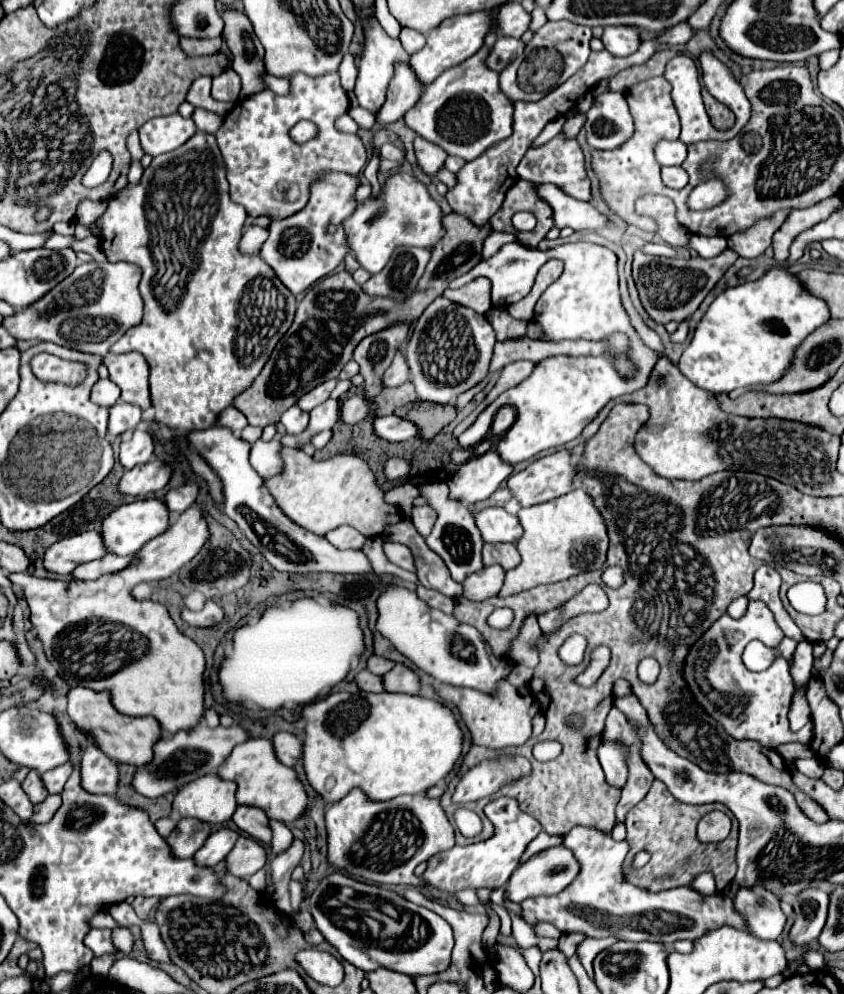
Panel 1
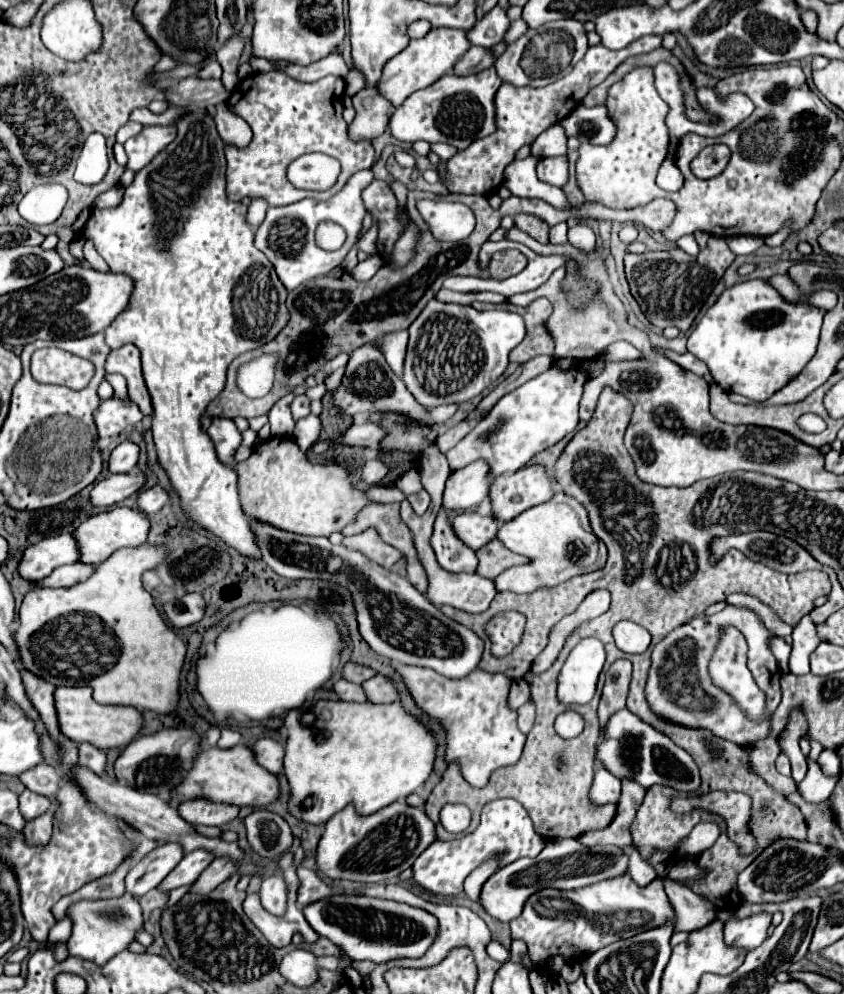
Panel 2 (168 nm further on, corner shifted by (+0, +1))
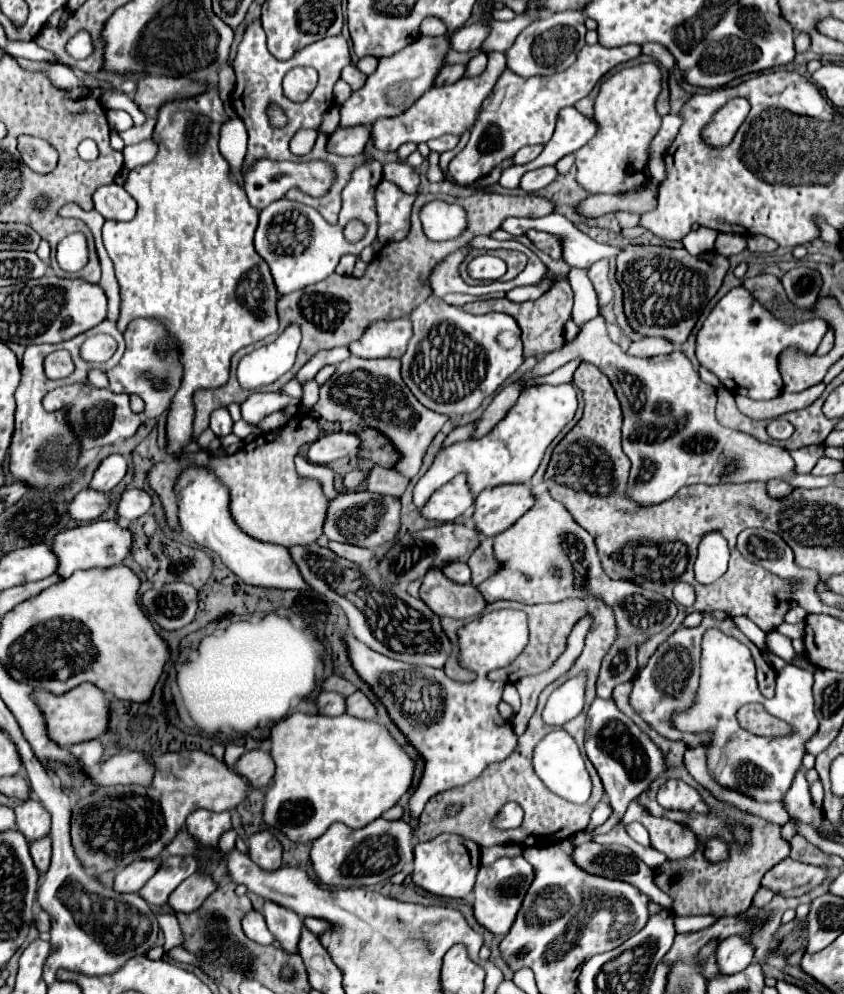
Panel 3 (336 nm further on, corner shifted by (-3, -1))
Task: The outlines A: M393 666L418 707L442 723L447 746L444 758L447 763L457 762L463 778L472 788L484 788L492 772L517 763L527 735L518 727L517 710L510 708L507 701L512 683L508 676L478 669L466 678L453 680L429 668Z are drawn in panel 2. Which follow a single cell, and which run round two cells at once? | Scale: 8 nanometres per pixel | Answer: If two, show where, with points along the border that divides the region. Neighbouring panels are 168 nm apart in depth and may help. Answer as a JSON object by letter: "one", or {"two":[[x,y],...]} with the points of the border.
{"A":"one"}

